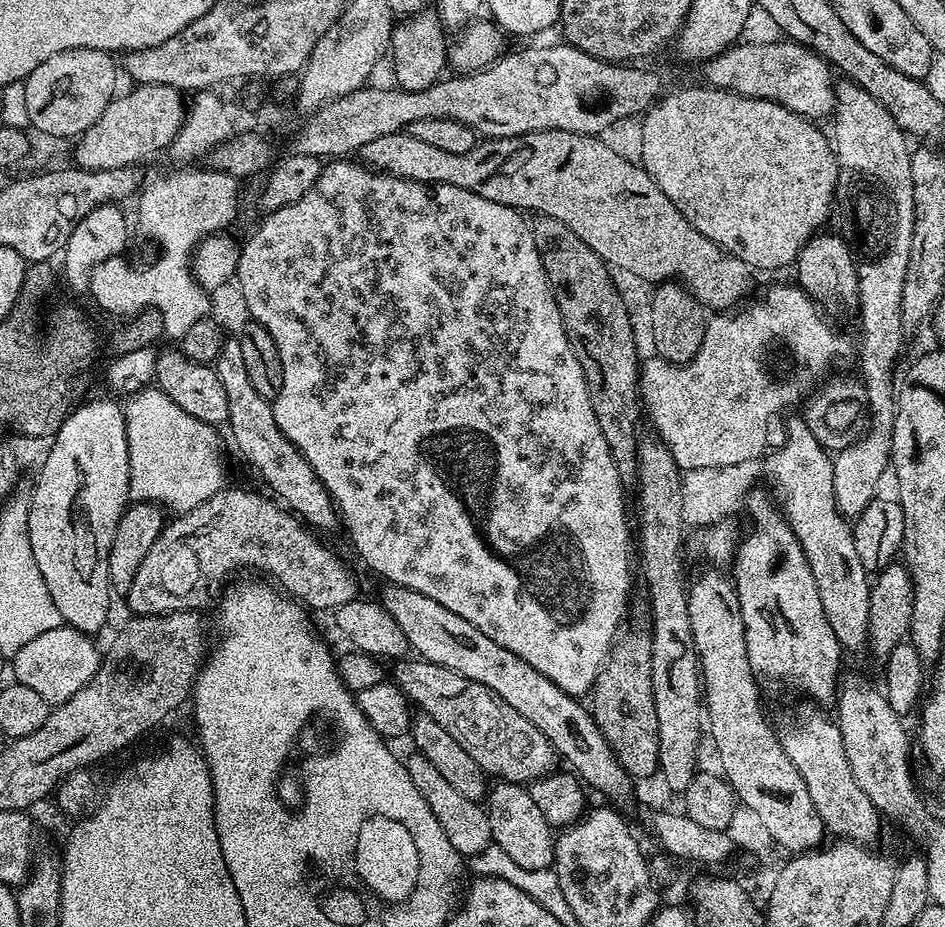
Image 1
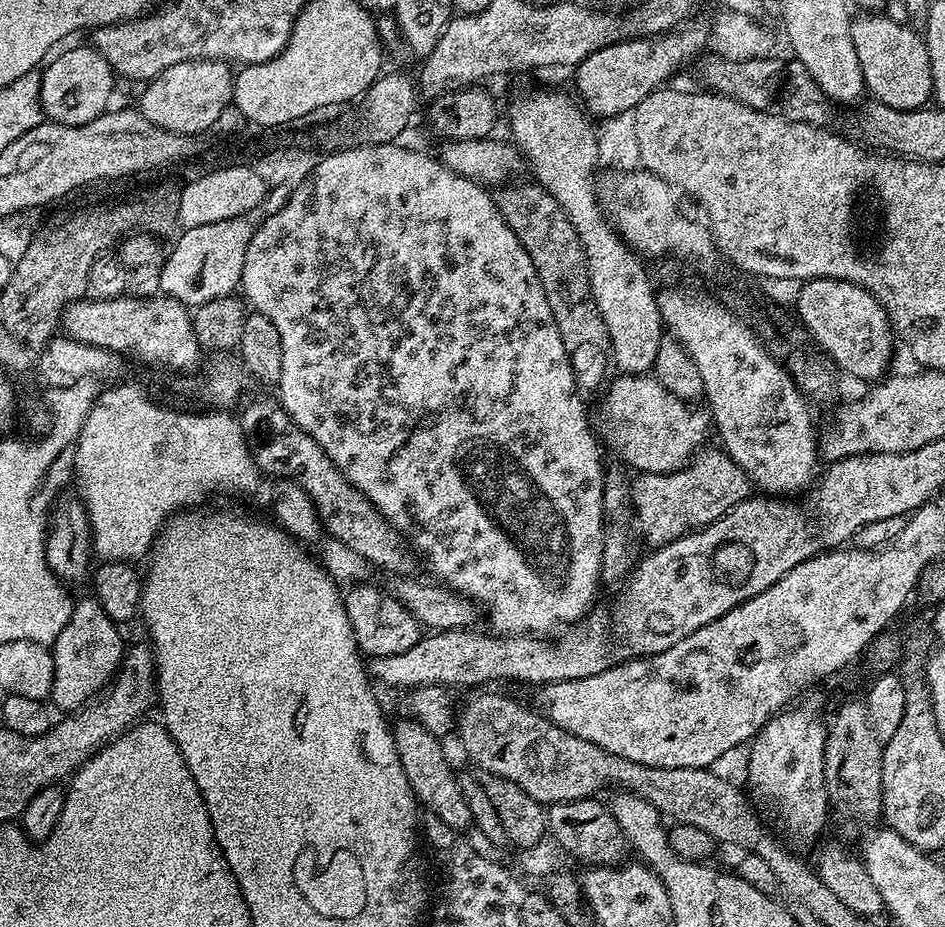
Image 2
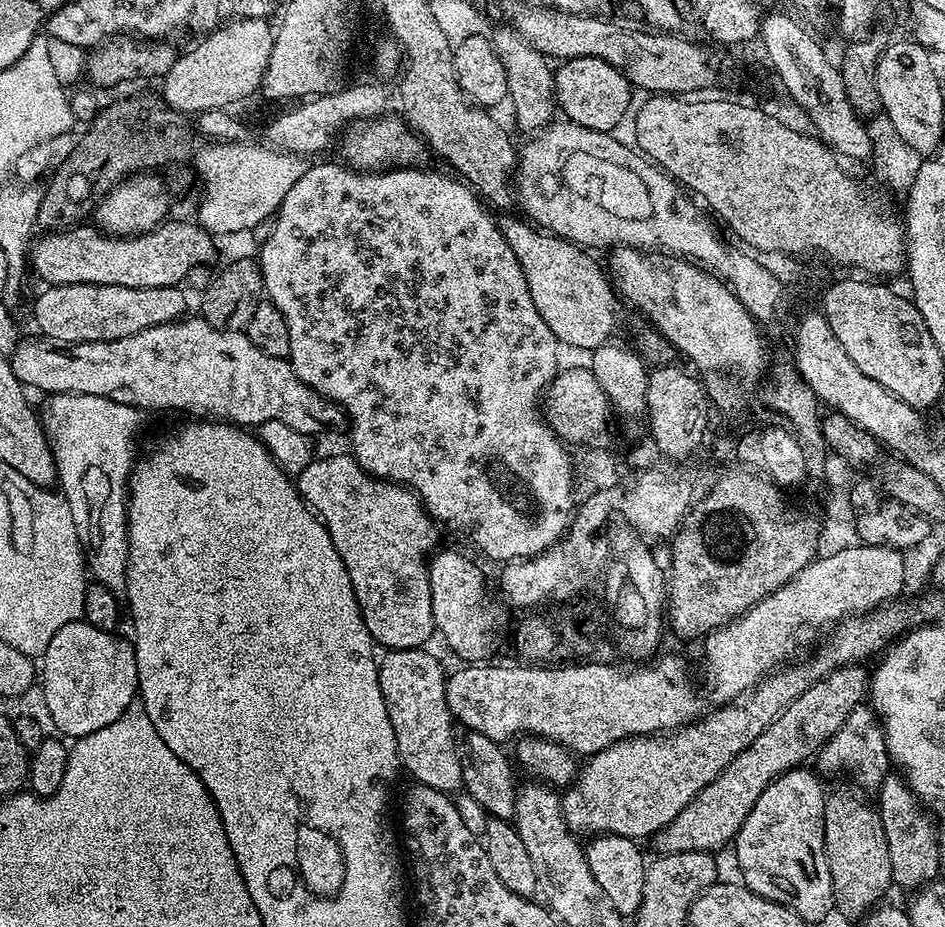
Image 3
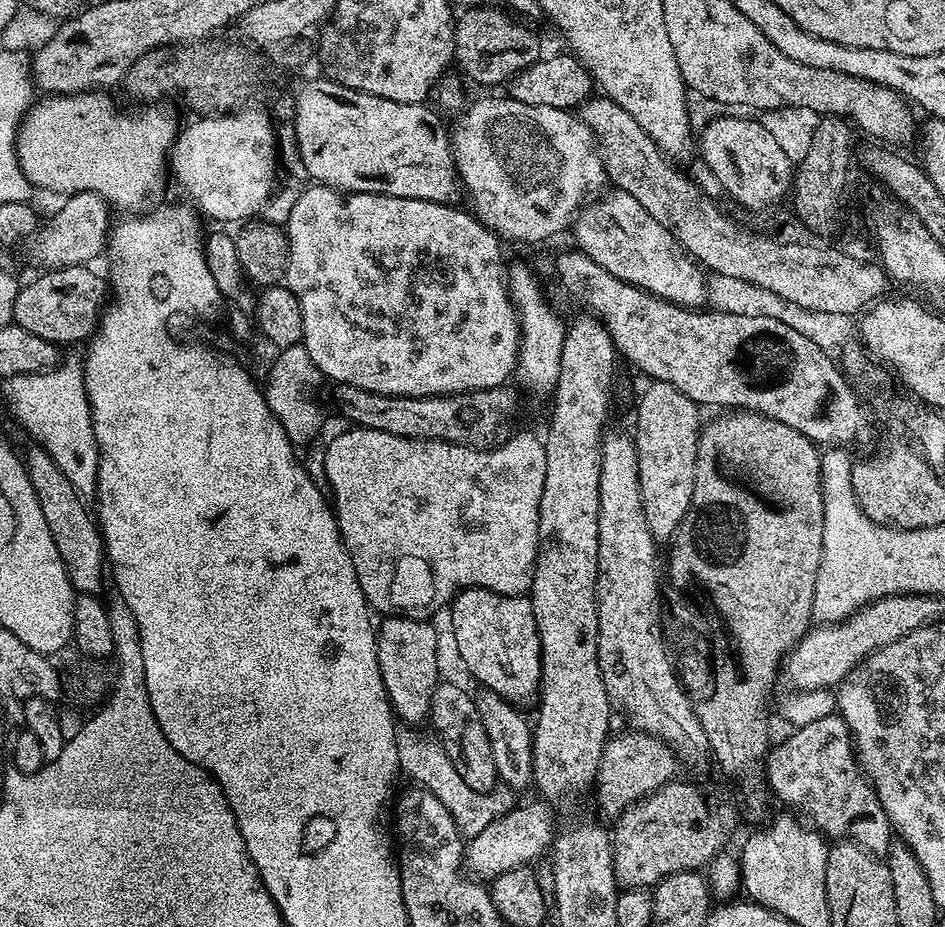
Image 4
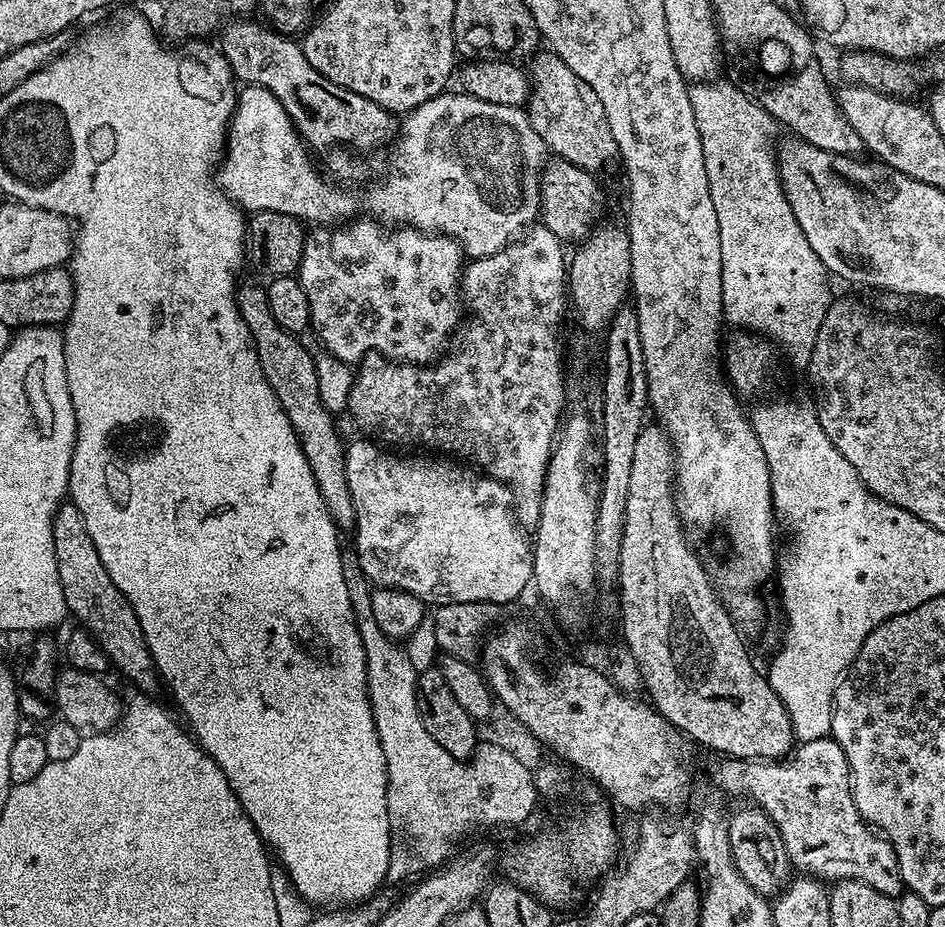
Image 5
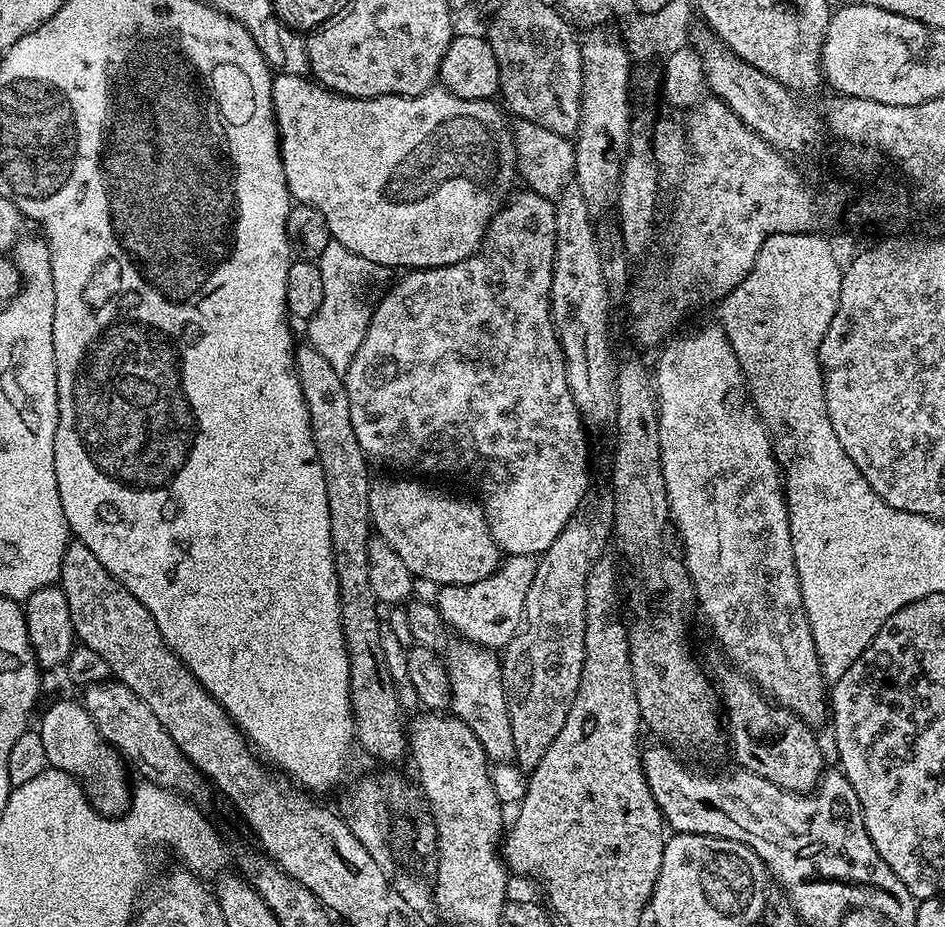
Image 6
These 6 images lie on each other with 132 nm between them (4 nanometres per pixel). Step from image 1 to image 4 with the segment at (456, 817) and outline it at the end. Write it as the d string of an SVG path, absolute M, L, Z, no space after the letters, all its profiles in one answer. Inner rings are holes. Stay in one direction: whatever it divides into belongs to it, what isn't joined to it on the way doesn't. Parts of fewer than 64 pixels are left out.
M391 614L385 615L383 617L384 620L381 624L378 624L376 628L376 653L378 654L378 670L382 674L382 682L386 686L386 694L388 695L388 703L392 705L393 713L397 717L400 716L405 720L405 725L408 726L416 726L412 724L420 724L425 723L428 720L428 711L430 710L430 698L432 697L432 692L436 689L436 685L438 681L441 679L440 676L440 664L436 661L436 632L431 628L429 621L424 618L405 618L403 616L393 616Z

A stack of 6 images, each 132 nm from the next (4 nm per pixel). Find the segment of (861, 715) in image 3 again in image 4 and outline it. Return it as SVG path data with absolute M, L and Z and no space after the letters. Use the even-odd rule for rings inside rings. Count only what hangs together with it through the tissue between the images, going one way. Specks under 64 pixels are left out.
M838 714L818 718L810 726L802 726L791 733L789 740L778 743L771 749L766 759L766 784L771 795L776 795L784 804L789 804L815 831L832 842L852 841L871 852L877 858L888 855L894 843L892 823L886 818L886 810L878 802L876 791L869 784L867 776L856 760L856 750L852 746L852 735L846 722Z

